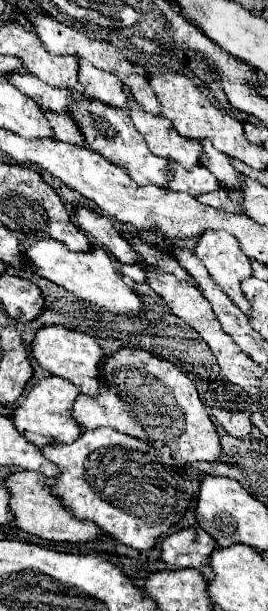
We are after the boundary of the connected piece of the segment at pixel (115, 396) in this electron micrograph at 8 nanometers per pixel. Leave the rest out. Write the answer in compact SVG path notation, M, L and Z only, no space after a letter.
M124 347L124 349L118 349L116 353L108 355L102 363L102 369L100 369L100 395L76 397L76 403L72 403L70 415L84 429L110 427L120 433L132 435L140 441L152 443L152 447L156 447L156 449L170 447L172 459L176 459L176 463L188 465L194 461L214 461L220 455L220 441L218 441L216 427L210 421L210 417L198 397L194 383L174 363L164 361L148 351L142 351L142 349Z

